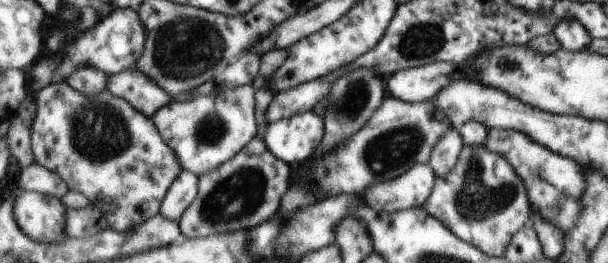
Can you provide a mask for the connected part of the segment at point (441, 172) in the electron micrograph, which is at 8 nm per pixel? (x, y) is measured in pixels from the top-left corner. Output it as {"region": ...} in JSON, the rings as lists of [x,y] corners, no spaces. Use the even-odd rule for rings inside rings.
{"region":[[[453,126],[451,132],[445,135],[435,146],[428,165],[432,167],[439,178],[444,178],[456,166],[462,149],[463,137],[459,133],[459,129]]]}

